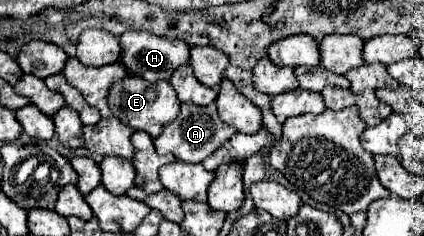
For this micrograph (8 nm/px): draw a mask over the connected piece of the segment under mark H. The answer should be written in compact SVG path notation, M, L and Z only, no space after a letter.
M128 30L120 36L120 48L122 48L120 62L124 64L124 68L128 68L130 74L140 76L148 82L168 80L172 76L172 72L180 64L188 64L188 58L190 58L190 46L184 44L184 40L168 40L168 38L154 36L152 32Z

